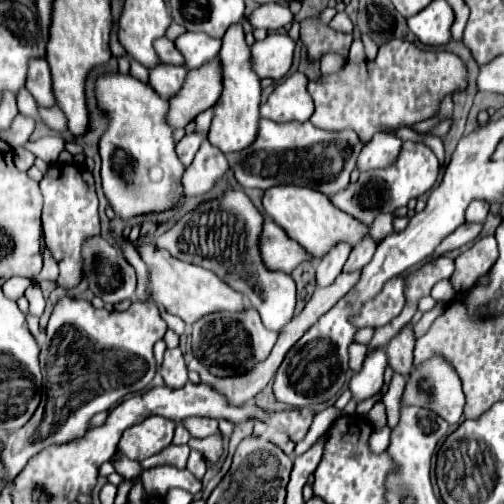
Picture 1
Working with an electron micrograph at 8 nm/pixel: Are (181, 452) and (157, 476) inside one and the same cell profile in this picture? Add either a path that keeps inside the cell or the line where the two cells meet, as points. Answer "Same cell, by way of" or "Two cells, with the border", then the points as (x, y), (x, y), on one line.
Two cells, with the border (143, 471), (156, 466), (175, 466), (175, 468), (179, 468), (179, 470), (188, 468)

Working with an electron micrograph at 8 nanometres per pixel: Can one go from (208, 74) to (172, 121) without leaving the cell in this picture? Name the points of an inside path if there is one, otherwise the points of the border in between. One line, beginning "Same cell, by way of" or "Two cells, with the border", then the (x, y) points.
Same cell, by way of (192, 98)

